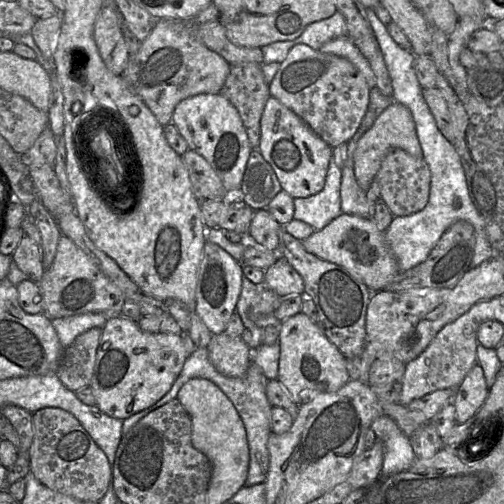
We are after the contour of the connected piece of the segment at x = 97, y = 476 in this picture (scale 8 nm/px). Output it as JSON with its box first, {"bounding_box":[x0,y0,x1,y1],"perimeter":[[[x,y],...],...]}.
{"bounding_box":[30,408,112,503],"perimeter":[[[42,408],[32,414],[33,441],[30,472],[49,489],[82,502],[99,503],[111,485],[112,466],[80,422],[60,408]]]}

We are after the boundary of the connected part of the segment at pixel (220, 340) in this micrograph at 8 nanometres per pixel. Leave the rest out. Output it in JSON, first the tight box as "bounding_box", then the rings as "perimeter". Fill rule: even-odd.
{"bounding_box":[206,332,252,377],"perimeter":[[[226,332],[212,335],[206,347],[214,368],[227,377],[242,377],[252,363],[252,350],[242,337],[228,335]]]}

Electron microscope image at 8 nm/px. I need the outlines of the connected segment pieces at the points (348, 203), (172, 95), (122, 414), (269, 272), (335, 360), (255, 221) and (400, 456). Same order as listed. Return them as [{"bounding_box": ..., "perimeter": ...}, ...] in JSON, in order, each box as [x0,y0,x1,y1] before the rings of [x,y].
[{"bounding_box":[341,130,369,218],"perimeter":[[[360,130],[347,143],[348,158],[342,168],[341,180],[341,209],[342,213],[369,218],[367,192],[357,183],[354,174],[353,155]]]},{"bounding_box":[122,3,230,126],"perimeter":[[[213,3],[191,19],[155,19],[150,34],[139,50],[129,56],[122,78],[139,95],[163,126],[171,123],[175,106],[197,94],[219,93],[230,71],[230,65],[209,50],[193,33],[193,25],[219,19]]]},{"bounding_box":[89,315,186,420],"perimeter":[[[123,315],[109,317],[102,327],[89,386],[96,407],[119,420],[151,407],[169,392],[186,359],[183,335],[149,333]]]},{"bounding_box":[264,255,304,298],"perimeter":[[[282,255],[264,271],[264,285],[281,298],[304,295],[303,278]]]},{"bounding_box":[277,313,351,405],"perimeter":[[[302,313],[289,317],[280,322],[279,331],[277,380],[297,405],[302,405],[321,393],[335,392],[351,380],[346,358],[309,317]]]},{"bounding_box":[249,209,283,252],"perimeter":[[[267,209],[254,212],[249,228],[249,241],[267,250],[278,252],[280,230],[283,227]]]},{"bounding_box":[371,416,416,476],"perimeter":[[[387,416],[376,418],[371,430],[384,449],[382,476],[390,476],[409,469],[416,460],[410,438],[394,420]]]}]

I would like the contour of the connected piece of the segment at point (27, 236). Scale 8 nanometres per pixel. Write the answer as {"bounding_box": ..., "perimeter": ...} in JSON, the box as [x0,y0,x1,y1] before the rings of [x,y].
{"bounding_box":[12,218,45,283],"perimeter":[[[29,218],[22,221],[22,238],[12,253],[12,261],[28,277],[38,283],[45,269],[42,262],[42,241],[38,228]]]}

